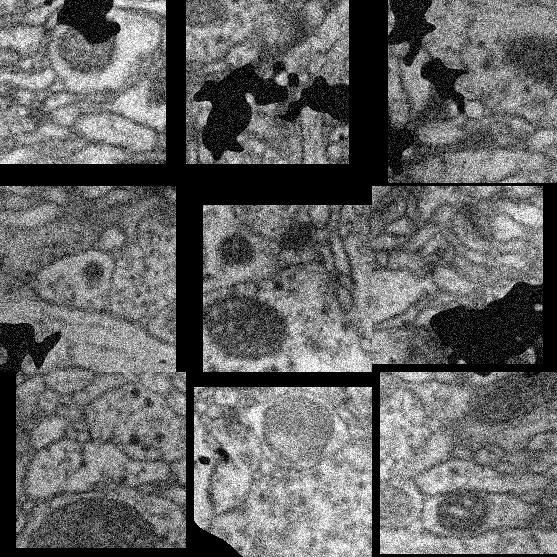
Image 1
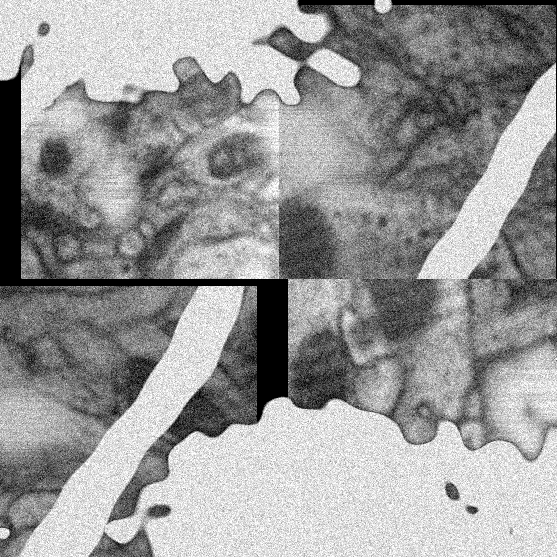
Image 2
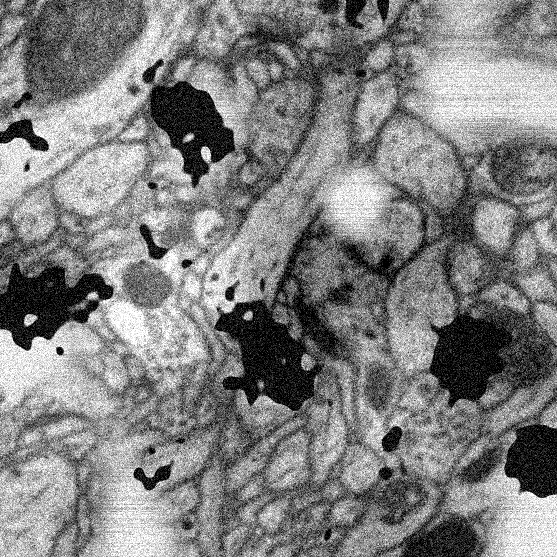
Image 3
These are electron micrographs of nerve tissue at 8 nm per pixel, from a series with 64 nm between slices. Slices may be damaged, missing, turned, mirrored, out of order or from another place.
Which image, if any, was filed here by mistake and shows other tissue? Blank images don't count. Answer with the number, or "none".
1

